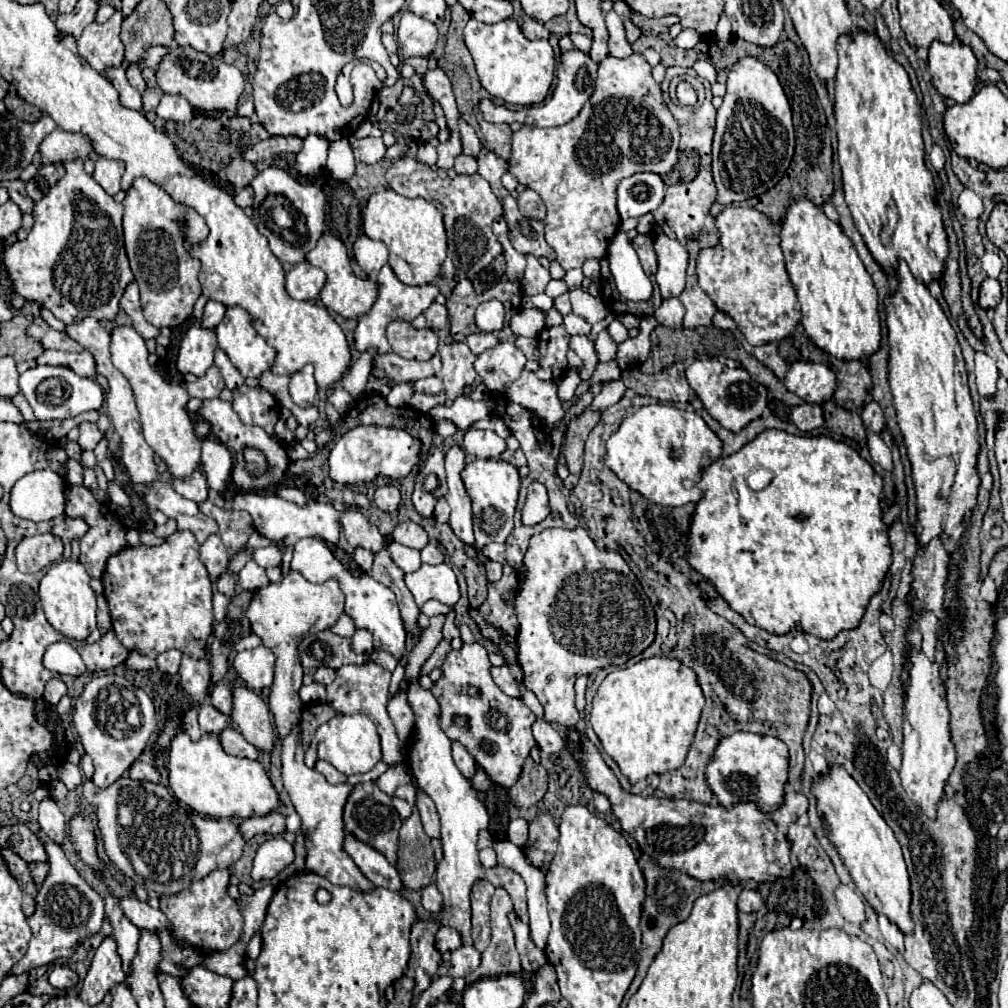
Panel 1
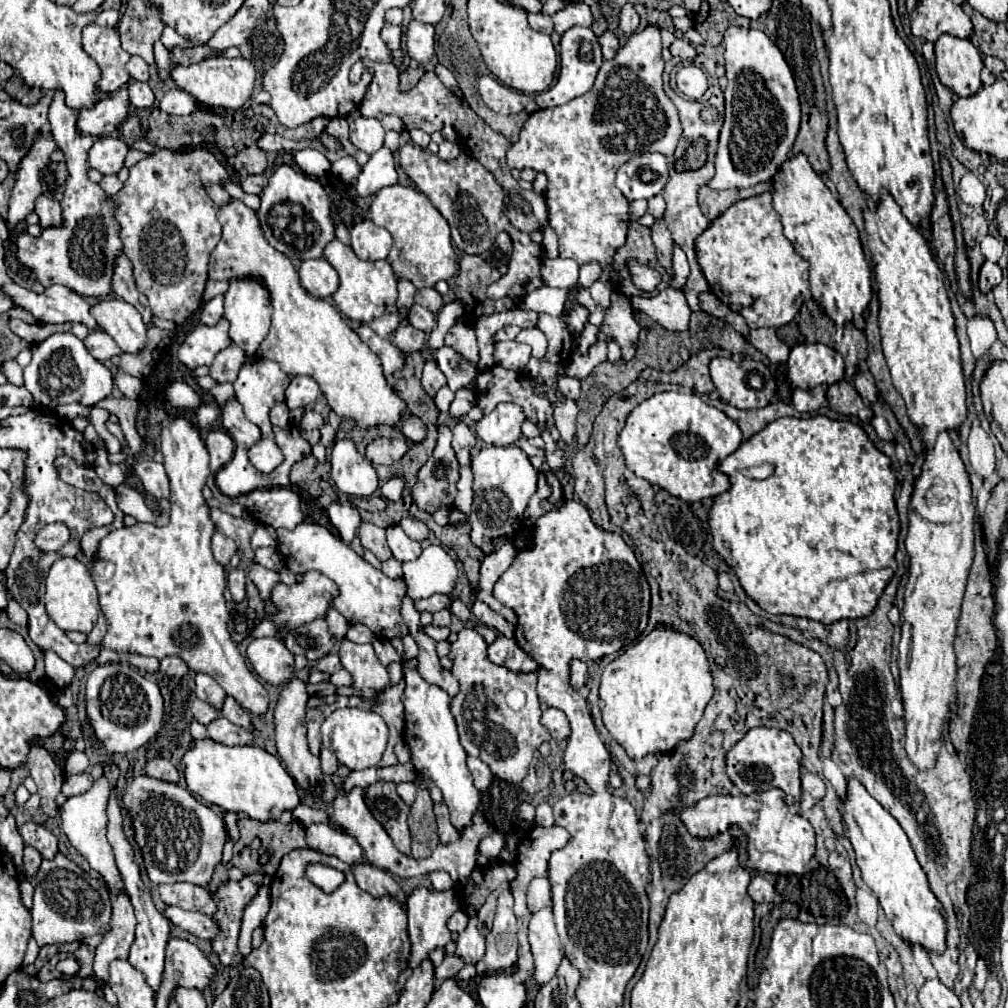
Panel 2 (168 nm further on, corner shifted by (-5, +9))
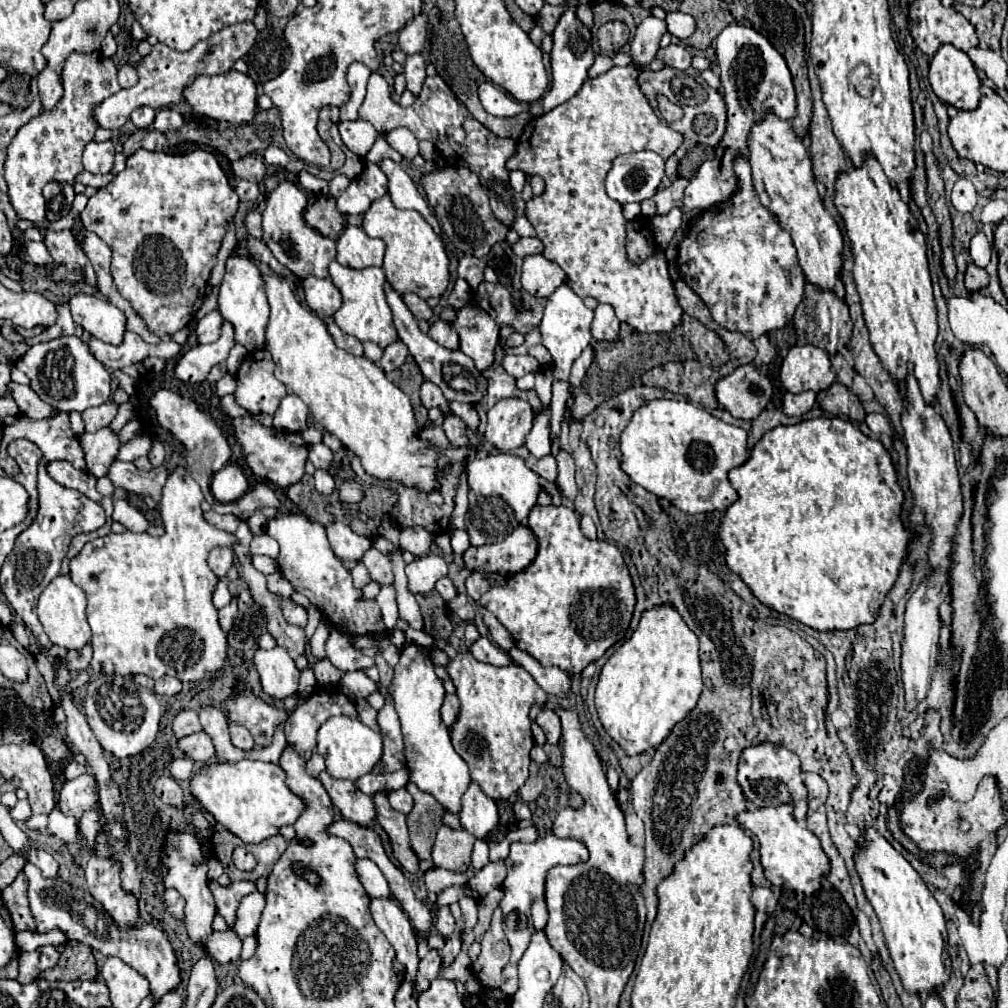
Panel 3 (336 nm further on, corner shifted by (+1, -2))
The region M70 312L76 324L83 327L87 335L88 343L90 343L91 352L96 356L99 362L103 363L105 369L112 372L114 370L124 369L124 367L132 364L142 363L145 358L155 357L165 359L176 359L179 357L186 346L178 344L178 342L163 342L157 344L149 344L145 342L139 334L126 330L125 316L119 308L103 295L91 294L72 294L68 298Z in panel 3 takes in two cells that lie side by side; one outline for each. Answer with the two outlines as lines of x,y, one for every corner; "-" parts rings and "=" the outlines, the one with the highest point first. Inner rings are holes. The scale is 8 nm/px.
72,294
68,298
68,305
70,312
75,320
76,324
83,327
83,330
87,336
93,336
99,338
103,342
107,343
121,343
123,335
126,332
125,316
119,308
115,307
113,303
103,295
91,295
91,294
=
126,330
121,343
103,342
103,340
93,336
87,336
87,339
93,355
110,372
124,369
124,367
131,366
132,364
142,363
145,358
150,356
176,359
186,348
186,346
178,344
178,342
173,340
171,342
161,341
161,343
149,344
139,334
135,334
131,330

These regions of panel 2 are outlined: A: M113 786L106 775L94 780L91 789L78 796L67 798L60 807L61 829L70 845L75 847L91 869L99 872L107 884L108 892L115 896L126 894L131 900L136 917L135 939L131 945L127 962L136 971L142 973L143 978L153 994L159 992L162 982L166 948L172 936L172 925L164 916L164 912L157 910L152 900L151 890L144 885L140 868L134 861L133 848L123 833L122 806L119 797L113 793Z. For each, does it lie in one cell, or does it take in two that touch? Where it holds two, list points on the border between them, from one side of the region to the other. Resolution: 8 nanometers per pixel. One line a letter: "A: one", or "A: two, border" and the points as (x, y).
A: two, border (113, 793), (106, 806), (106, 839), (112, 849), (126, 893)

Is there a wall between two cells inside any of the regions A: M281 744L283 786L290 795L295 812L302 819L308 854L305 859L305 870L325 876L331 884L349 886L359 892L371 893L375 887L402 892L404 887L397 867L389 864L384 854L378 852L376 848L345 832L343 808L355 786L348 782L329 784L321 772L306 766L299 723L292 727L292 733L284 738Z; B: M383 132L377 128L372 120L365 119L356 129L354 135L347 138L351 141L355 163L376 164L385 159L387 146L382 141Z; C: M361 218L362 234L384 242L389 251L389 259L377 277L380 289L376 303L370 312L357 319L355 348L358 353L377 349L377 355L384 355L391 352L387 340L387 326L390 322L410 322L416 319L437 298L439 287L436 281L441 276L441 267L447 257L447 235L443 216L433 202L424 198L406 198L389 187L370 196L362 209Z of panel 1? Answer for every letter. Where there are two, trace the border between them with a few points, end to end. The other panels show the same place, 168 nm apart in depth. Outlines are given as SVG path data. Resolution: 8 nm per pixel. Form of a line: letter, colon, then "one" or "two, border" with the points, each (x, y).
A: two, border (345, 832), (343, 834), (343, 851), (374, 887)
B: two, border (354, 135), (358, 137), (380, 137)
C: two, border (386, 263), (403, 283), (420, 285), (435, 282)

